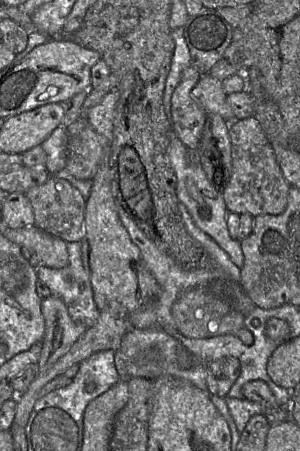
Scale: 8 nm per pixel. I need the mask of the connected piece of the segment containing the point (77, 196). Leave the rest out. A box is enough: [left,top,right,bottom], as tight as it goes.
[24,176,85,242]

